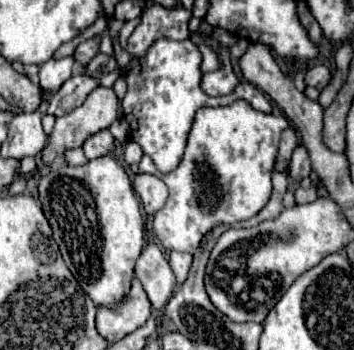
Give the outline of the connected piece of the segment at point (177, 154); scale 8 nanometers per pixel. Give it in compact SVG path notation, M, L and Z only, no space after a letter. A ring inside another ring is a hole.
M160 39L146 51L144 57L132 59L132 69L126 75L128 91L122 101L122 115L130 125L130 137L142 147L146 155L152 157L160 173L168 173L178 167L184 155L188 131L198 109L220 107L236 99L246 99L254 109L272 113L270 99L252 83L240 81L230 95L210 97L200 89L200 77L200 53L190 39Z

